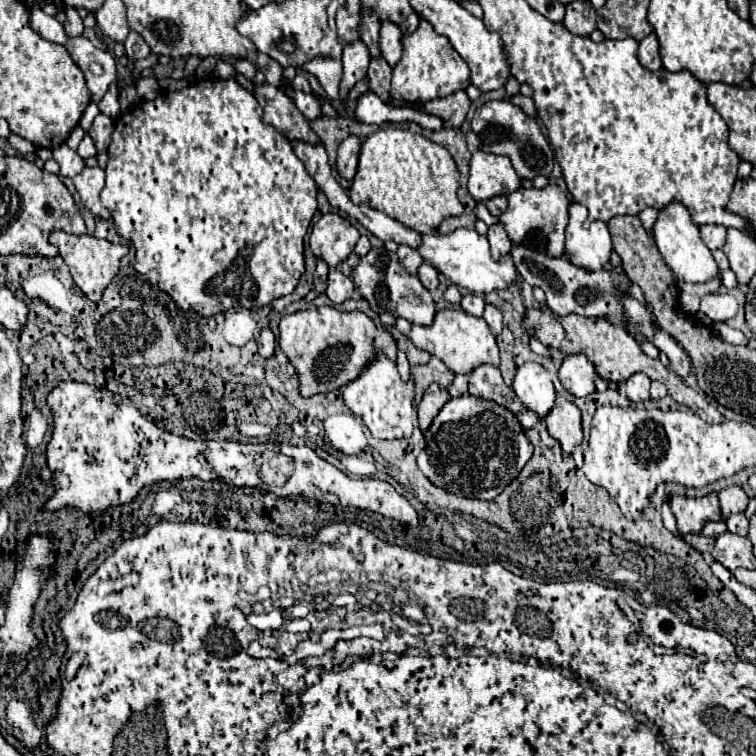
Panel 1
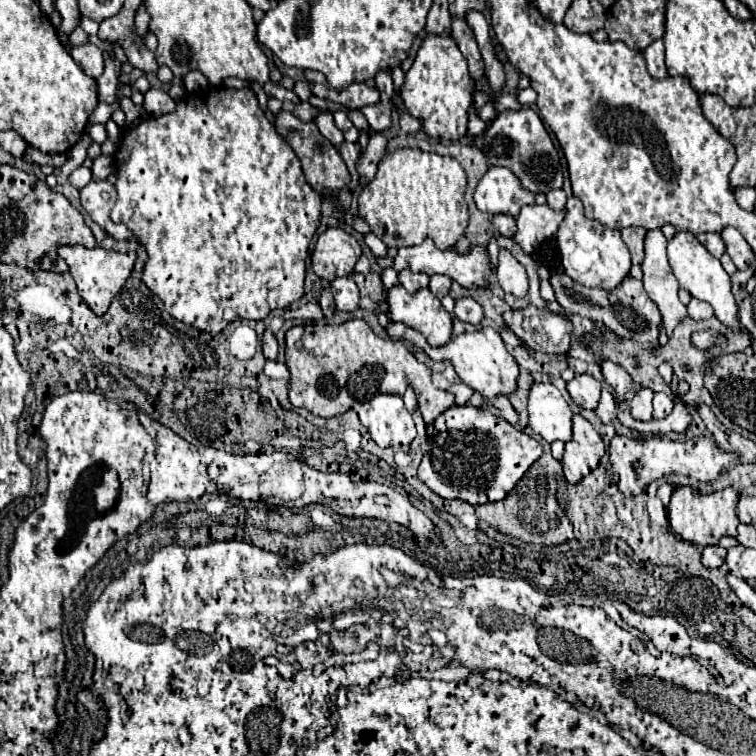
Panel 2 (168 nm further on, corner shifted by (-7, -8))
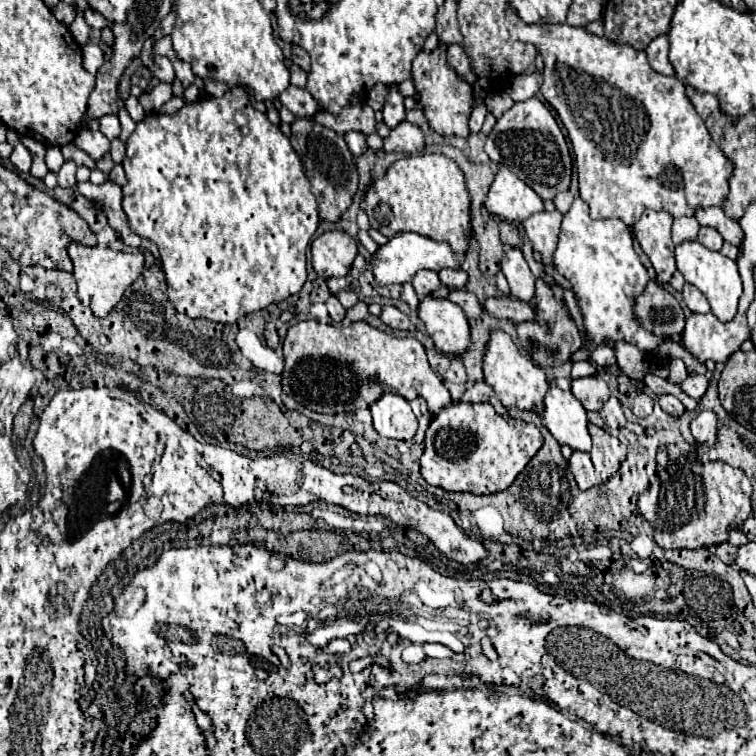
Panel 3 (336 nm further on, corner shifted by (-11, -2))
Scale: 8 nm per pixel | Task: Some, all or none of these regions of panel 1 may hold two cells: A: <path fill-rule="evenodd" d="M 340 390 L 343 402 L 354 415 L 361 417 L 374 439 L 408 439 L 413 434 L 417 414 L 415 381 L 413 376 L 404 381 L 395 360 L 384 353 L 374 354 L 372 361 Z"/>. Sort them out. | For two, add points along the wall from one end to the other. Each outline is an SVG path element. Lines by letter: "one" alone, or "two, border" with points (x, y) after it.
A: one

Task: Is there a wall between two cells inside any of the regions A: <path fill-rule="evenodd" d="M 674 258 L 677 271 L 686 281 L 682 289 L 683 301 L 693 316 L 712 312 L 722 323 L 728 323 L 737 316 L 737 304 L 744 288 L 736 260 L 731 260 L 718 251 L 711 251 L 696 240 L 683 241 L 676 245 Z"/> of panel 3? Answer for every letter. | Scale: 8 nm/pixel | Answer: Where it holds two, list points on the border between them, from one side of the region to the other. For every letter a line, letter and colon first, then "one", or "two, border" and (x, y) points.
A: two, border (686, 282), (693, 285), (706, 298), (711, 311)

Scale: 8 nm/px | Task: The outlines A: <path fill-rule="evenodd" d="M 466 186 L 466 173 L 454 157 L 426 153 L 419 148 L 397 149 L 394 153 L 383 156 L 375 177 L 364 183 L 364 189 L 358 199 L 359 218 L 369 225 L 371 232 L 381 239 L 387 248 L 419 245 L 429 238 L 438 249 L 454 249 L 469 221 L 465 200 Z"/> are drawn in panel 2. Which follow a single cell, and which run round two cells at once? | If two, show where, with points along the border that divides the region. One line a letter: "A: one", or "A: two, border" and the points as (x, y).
A: one

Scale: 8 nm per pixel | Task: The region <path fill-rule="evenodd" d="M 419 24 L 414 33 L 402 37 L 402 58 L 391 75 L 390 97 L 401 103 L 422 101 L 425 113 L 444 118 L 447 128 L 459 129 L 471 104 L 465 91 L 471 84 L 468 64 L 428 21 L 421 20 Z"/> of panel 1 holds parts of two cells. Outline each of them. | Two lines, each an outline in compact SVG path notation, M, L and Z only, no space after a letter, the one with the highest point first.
M421 20L414 33L402 37L402 58L391 75L390 97L405 102L432 101L459 90L465 90L471 84L469 67L457 51L449 45L445 37L438 35L428 21Z
M459 90L451 95L425 102L423 110L425 113L444 118L445 127L459 129L468 115L470 104L466 91Z

